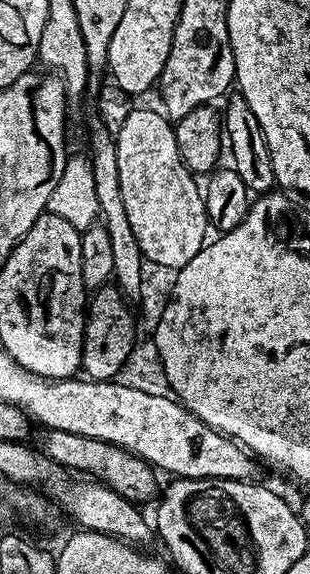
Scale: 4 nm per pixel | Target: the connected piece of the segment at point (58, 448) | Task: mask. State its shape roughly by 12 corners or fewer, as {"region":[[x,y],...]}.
{"region":[[50,431],[44,454],[59,468],[98,472],[145,505],[159,494],[155,468],[123,447]]}

